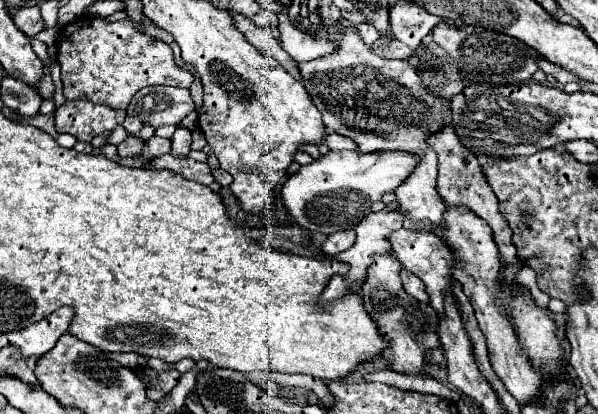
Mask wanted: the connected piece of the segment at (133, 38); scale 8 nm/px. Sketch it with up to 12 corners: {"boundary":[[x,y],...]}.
{"boundary":[[131,19],[59,31],[63,95],[125,109],[189,87],[169,45]]}

